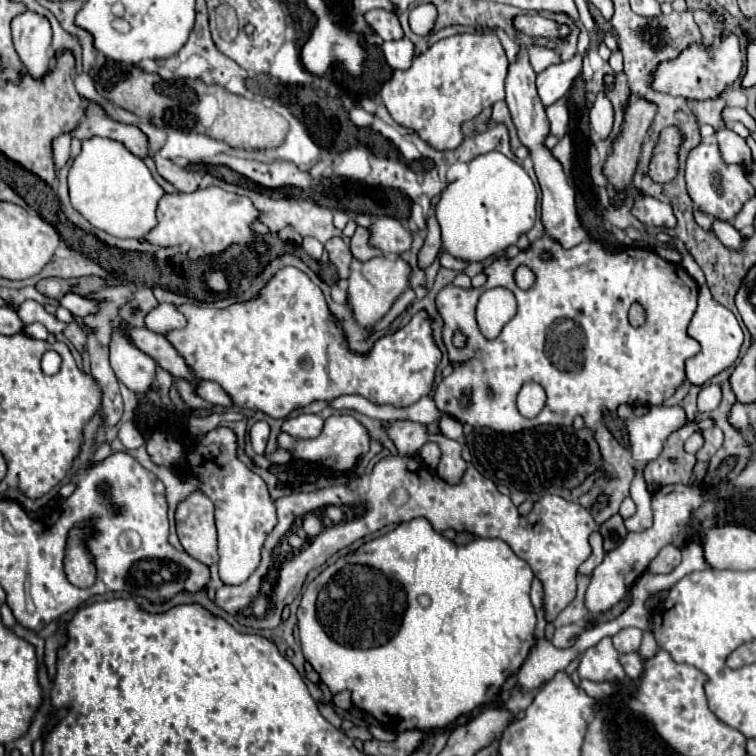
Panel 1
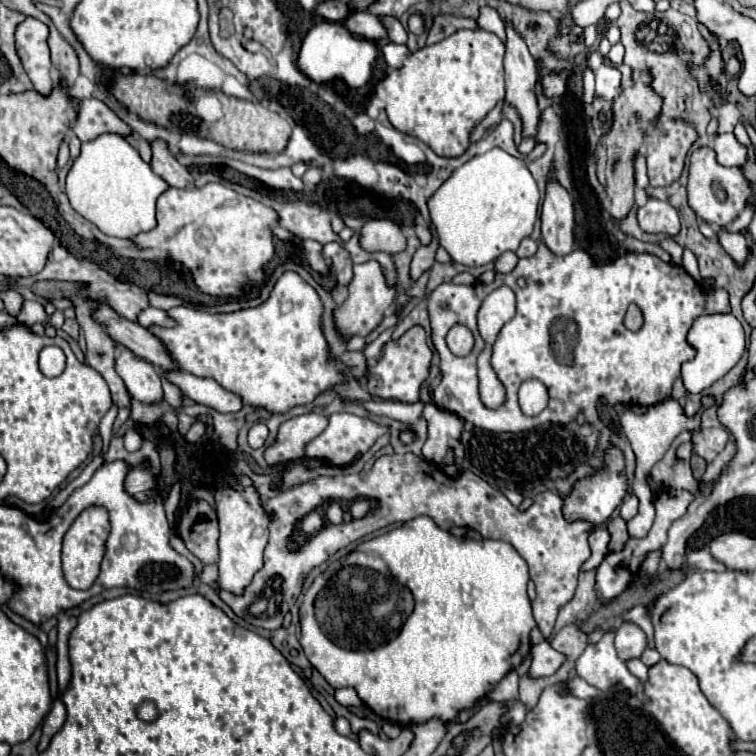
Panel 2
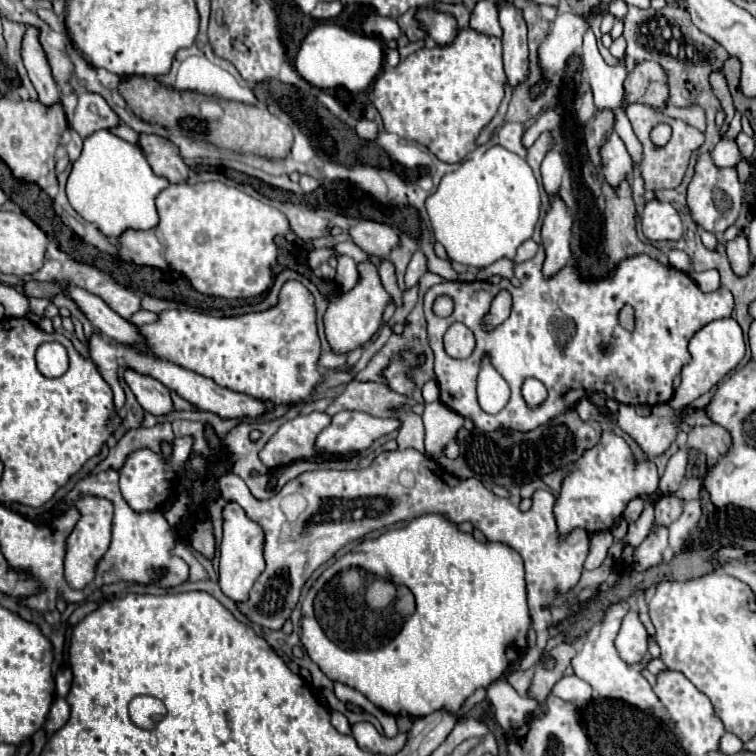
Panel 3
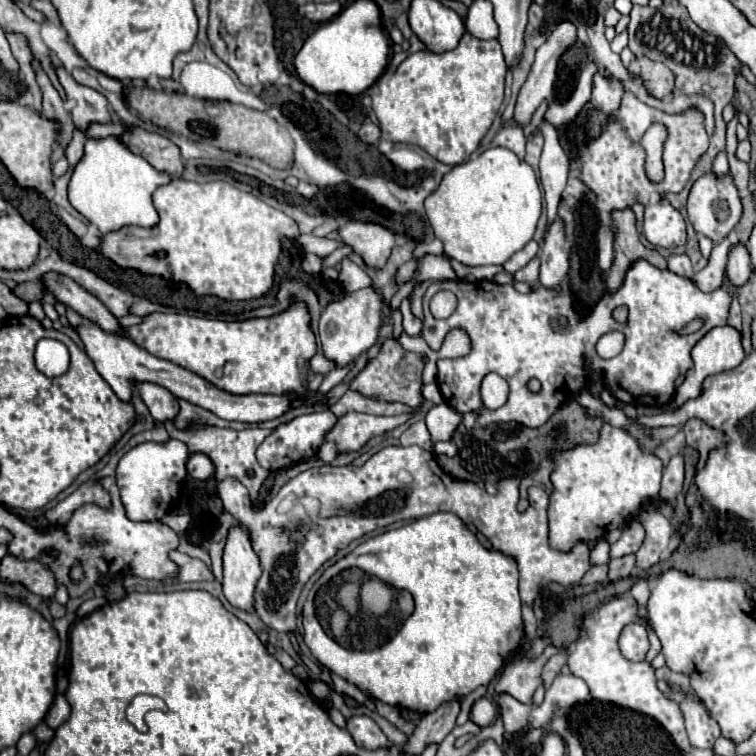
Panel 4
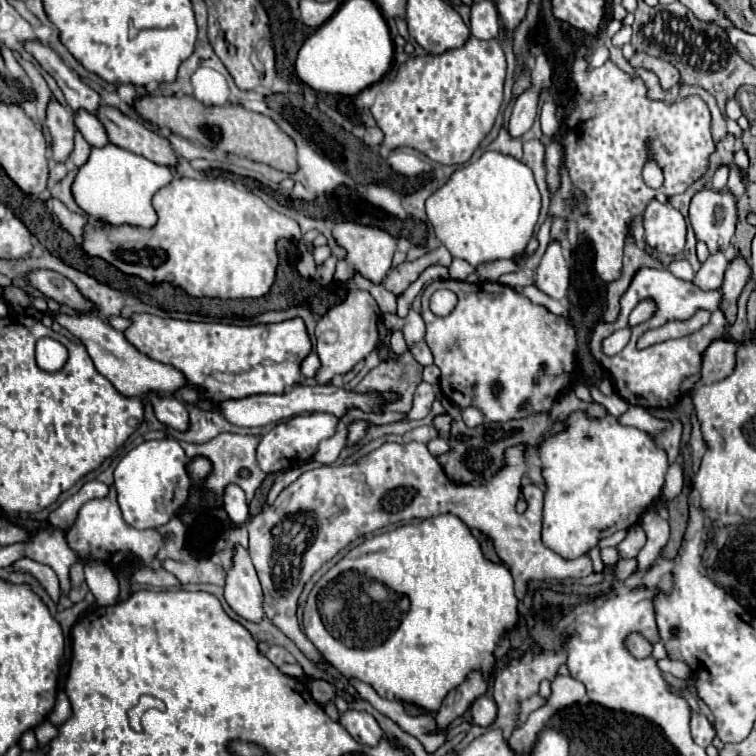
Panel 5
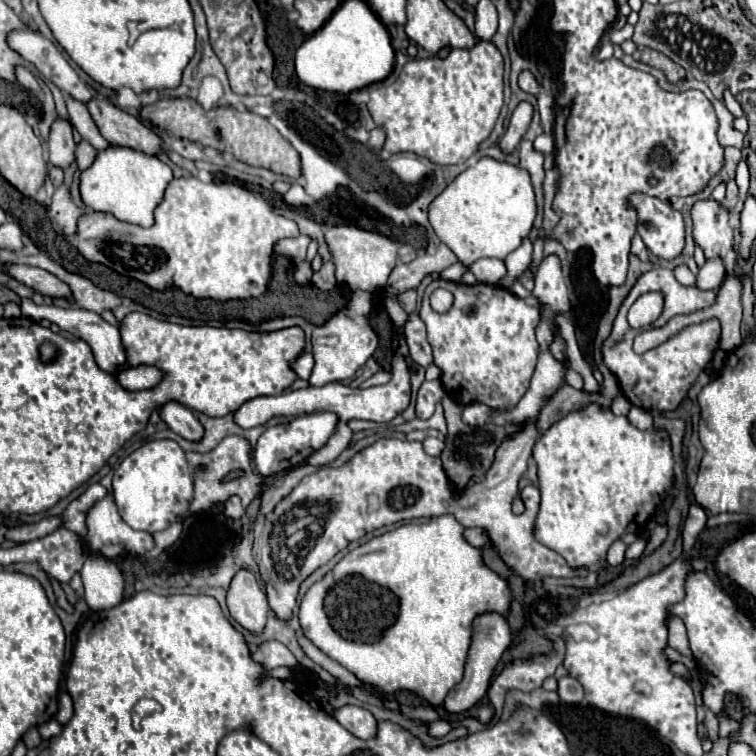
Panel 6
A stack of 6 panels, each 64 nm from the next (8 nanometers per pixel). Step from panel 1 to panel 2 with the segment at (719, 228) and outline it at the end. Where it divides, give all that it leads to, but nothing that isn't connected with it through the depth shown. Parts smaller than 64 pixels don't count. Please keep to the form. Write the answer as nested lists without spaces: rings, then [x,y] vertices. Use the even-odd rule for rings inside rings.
[[[722,230],[722,232],[718,234],[718,240],[720,240],[720,244],[724,246],[724,250],[732,256],[732,260],[734,260],[738,266],[742,266],[742,264],[746,262],[748,254],[750,254],[750,246],[748,246],[744,234],[730,234],[730,232]]]

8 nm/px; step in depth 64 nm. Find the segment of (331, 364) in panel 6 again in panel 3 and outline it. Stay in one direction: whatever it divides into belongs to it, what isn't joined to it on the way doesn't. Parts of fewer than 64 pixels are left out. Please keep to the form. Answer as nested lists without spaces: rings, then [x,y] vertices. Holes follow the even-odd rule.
[[[368,262],[358,264],[358,270],[360,270],[358,286],[350,290],[348,294],[344,294],[342,298],[332,300],[328,310],[324,312],[324,332],[326,332],[326,340],[334,354],[350,354],[352,350],[368,344],[382,324],[384,308],[392,300],[390,294],[384,290],[380,276],[372,264]]]

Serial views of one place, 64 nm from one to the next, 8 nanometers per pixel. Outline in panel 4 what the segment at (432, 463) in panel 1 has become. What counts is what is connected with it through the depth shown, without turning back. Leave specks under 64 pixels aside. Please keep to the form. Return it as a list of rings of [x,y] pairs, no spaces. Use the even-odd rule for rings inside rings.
[[[436,404],[428,414],[426,414],[426,426],[432,434],[432,442],[440,440],[450,440],[452,432],[456,426],[462,422],[462,416],[448,404]]]

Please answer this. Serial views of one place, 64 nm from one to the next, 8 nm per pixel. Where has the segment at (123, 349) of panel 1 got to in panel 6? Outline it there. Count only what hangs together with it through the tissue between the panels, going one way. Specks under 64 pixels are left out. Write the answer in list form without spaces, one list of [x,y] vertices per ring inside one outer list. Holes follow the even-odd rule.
[[[168,402],[160,408],[162,420],[182,438],[190,440],[190,442],[200,442],[204,436],[204,426],[200,424],[198,416],[190,410],[184,408],[182,404],[176,402]]]

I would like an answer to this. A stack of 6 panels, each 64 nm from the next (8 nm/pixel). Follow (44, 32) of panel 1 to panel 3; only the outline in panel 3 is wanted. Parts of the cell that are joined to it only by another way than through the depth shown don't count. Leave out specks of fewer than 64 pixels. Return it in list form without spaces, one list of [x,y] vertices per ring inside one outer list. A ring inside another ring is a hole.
[[[26,28],[22,56],[24,56],[24,66],[28,70],[28,76],[30,76],[34,88],[36,88],[36,92],[40,96],[38,100],[48,108],[60,104],[60,94],[58,94],[58,88],[56,88],[56,84],[52,80],[46,54],[44,54],[40,42],[38,42],[36,28]]]

